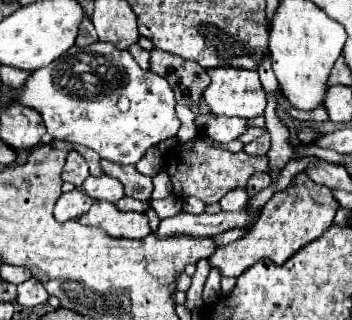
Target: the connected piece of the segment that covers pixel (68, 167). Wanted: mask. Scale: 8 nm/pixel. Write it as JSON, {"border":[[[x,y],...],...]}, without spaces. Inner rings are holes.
{"border":[[[71,151],[71,157],[67,157],[67,163],[63,167],[61,179],[73,183],[75,187],[81,187],[81,183],[89,177],[89,169],[87,169],[87,161],[77,153]]]}

